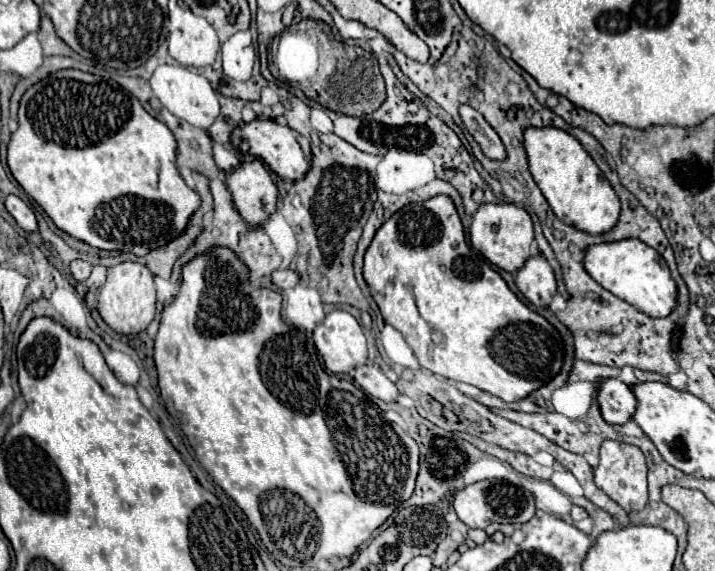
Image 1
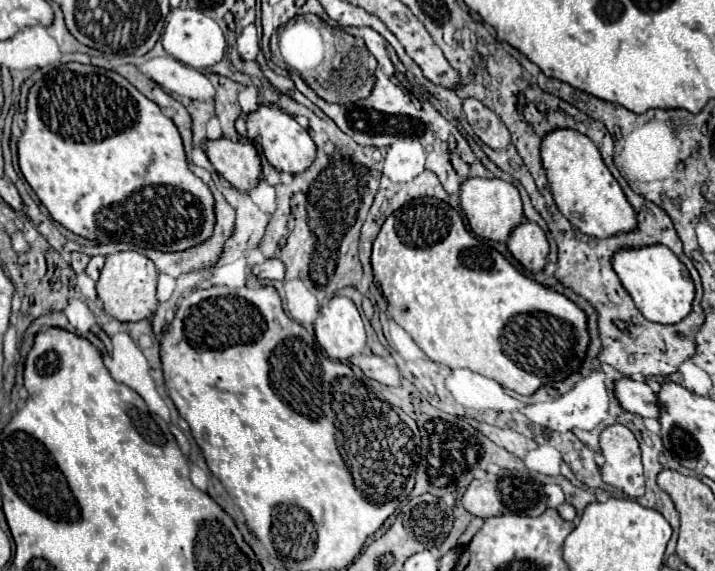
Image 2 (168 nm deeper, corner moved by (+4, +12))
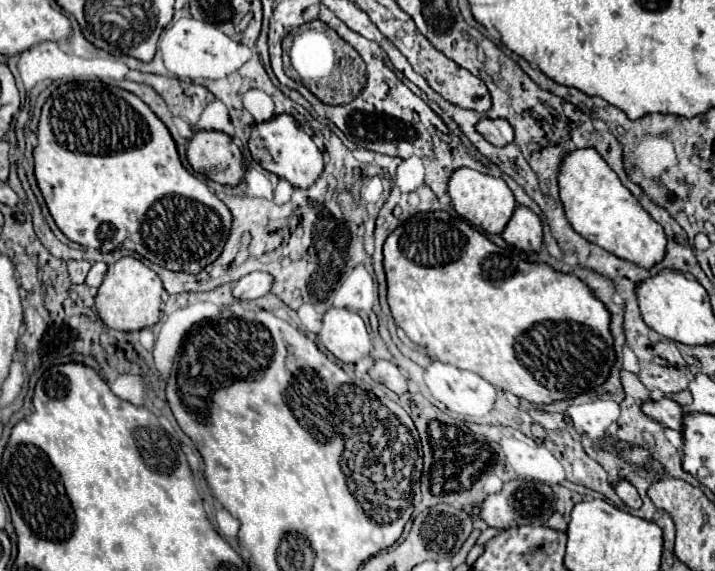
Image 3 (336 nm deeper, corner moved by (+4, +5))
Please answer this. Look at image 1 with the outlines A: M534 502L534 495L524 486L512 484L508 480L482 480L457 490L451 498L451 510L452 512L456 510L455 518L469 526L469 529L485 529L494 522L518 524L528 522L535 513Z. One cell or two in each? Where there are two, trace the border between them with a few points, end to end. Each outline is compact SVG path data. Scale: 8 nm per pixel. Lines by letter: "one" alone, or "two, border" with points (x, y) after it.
A: one

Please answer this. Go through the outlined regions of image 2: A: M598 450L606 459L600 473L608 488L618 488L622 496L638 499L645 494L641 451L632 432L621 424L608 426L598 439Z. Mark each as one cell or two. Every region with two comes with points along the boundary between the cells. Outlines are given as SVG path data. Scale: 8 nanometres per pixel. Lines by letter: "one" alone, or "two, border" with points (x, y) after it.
A: one

